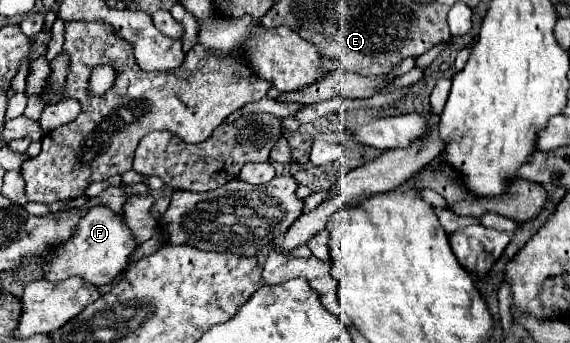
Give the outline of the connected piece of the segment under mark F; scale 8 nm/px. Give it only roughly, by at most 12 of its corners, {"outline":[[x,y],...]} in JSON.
{"outline":[[95,206],[45,258],[45,278],[101,288],[127,268],[135,236]]}

